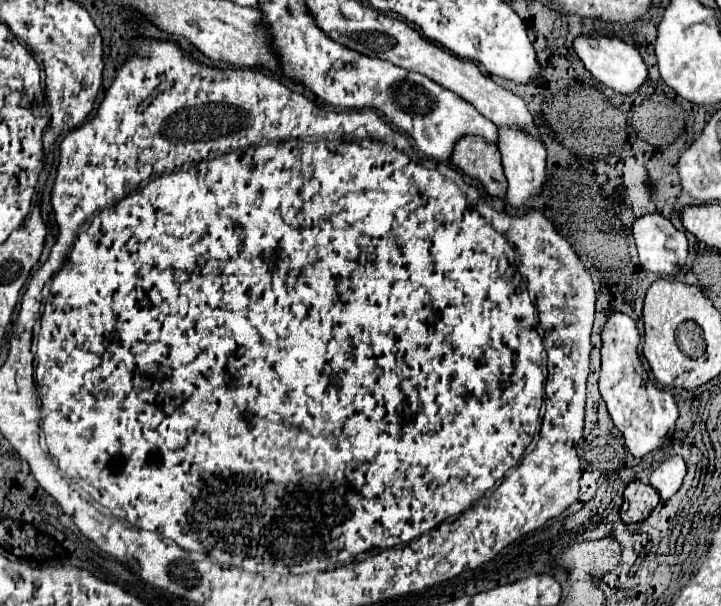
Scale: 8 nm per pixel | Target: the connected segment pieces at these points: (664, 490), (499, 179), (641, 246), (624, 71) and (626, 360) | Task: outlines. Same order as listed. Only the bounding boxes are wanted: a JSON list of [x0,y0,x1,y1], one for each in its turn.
[[651,457,687,499],[451,139,507,201],[633,213,689,279],[573,37,647,95],[599,313,679,457]]

